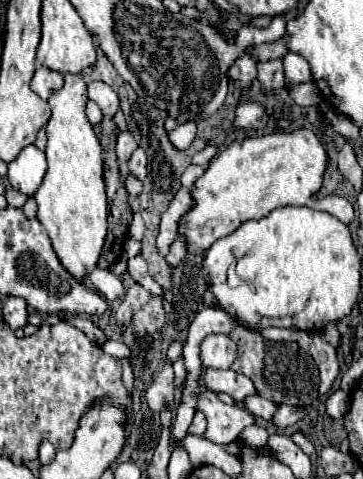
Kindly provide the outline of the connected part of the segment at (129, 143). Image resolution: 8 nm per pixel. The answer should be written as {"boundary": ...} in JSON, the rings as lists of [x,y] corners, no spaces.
{"boundary":[[[120,132],[120,134],[118,134],[116,156],[118,156],[120,166],[124,166],[124,164],[130,160],[130,156],[132,156],[132,152],[134,152],[136,148],[138,148],[138,144],[136,144],[136,140],[132,138],[130,132]]]}

